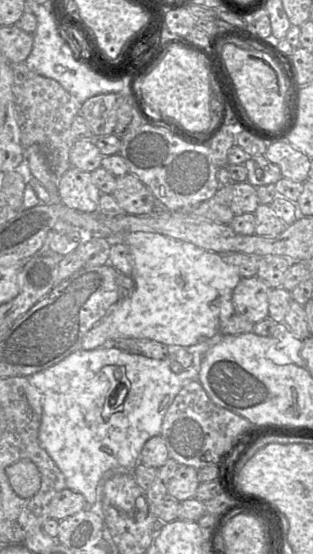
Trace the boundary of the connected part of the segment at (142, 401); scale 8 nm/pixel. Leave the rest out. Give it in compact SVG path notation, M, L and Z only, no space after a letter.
M217 334L210 339L200 341L195 345L187 347L188 352L190 352L192 355L193 362L188 369L185 369L180 374L175 374L171 371L171 360L168 358L165 360L151 359L145 356L125 352L117 347L114 347L113 345L104 345L93 350L79 349L71 353L69 356L56 363L55 365L28 376L27 378L30 384L38 391L41 400L42 419L39 428L40 445L46 450L46 452L54 460L56 465L64 474L66 479L66 488L71 489L74 492L81 493L85 497L88 506L91 506L96 502L96 487L100 479L107 471L121 466L132 469L133 474L133 469L140 462L140 454L144 444L150 438L161 434L163 419L169 406L171 405L177 394L180 392L180 390L187 383L193 380L198 380L198 375L204 355L219 340L220 334Z

